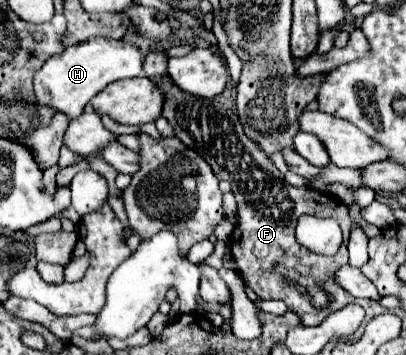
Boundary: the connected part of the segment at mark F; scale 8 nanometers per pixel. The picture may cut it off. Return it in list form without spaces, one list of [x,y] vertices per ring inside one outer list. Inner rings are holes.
[[[150,52],[144,60],[144,74],[156,82],[156,76],[162,76],[158,88],[164,92],[164,108],[162,116],[170,122],[174,128],[174,134],[192,150],[196,150],[214,170],[218,180],[228,180],[232,184],[232,192],[238,202],[238,224],[228,238],[230,252],[234,262],[238,264],[238,270],[242,272],[246,284],[264,300],[284,300],[288,310],[296,312],[302,320],[304,326],[318,326],[322,324],[332,310],[342,310],[346,304],[358,304],[366,310],[366,320],[364,324],[384,312],[390,312],[376,304],[374,300],[356,300],[352,294],[344,292],[336,284],[336,270],[348,262],[348,250],[346,250],[346,240],[350,234],[350,216],[348,208],[342,206],[342,202],[334,202],[332,196],[326,192],[314,190],[314,188],[296,188],[284,180],[284,174],[268,160],[268,156],[262,152],[262,148],[252,142],[244,126],[238,120],[238,114],[230,108],[226,108],[218,100],[206,100],[206,98],[196,98],[192,94],[180,92],[168,80],[166,72],[166,56],[164,52]],[[302,214],[314,214],[314,216],[324,216],[324,218],[336,218],[342,232],[344,232],[344,246],[336,252],[336,256],[326,258],[326,256],[316,256],[304,246],[300,246],[294,238],[294,228],[296,220]],[[294,282],[296,286],[302,288],[322,288],[330,304],[324,308],[316,308],[310,302],[310,296],[300,294],[296,288],[290,286]]]

